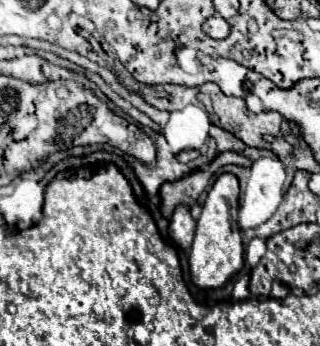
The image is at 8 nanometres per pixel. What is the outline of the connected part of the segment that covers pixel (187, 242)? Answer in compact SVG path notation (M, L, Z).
M180 205L180 207L174 211L172 219L170 219L170 229L168 229L168 231L170 231L170 239L172 239L178 247L182 247L184 251L188 251L190 245L192 245L194 229L196 229L196 221L192 219L188 207Z

